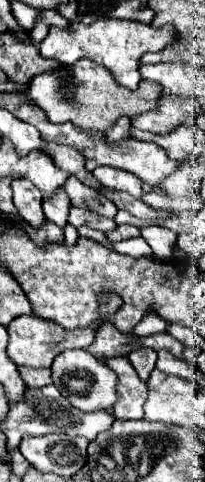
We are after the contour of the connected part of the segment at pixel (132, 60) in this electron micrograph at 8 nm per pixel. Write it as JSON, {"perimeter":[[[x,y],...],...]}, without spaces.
{"perimeter":[[[99,19],[91,25],[71,21],[65,29],[51,27],[47,37],[39,43],[39,51],[47,59],[55,59],[59,63],[71,65],[81,57],[93,59],[107,67],[115,81],[127,89],[137,89],[141,75],[139,75],[139,59],[147,51],[161,51],[169,43],[175,41],[175,29],[167,27],[151,27],[137,21],[119,21],[119,19]]]}

